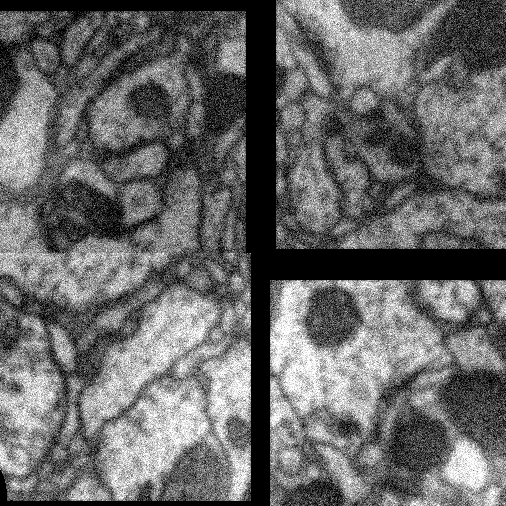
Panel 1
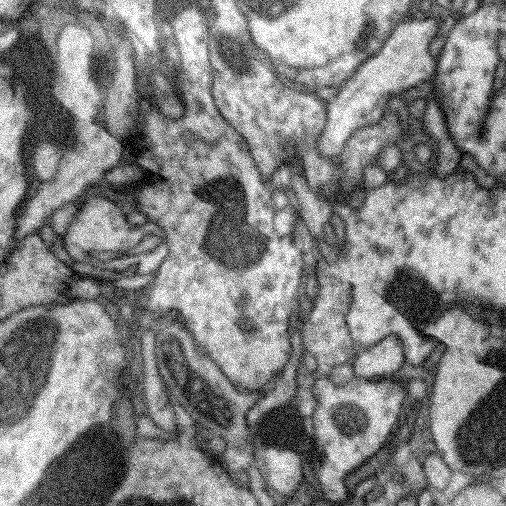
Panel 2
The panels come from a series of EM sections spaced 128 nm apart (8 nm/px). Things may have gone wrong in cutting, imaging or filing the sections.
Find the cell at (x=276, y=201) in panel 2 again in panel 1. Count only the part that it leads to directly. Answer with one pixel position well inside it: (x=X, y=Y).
(x=177, y=322)

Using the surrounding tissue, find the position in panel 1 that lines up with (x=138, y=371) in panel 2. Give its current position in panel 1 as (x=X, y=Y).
(x=430, y=129)

